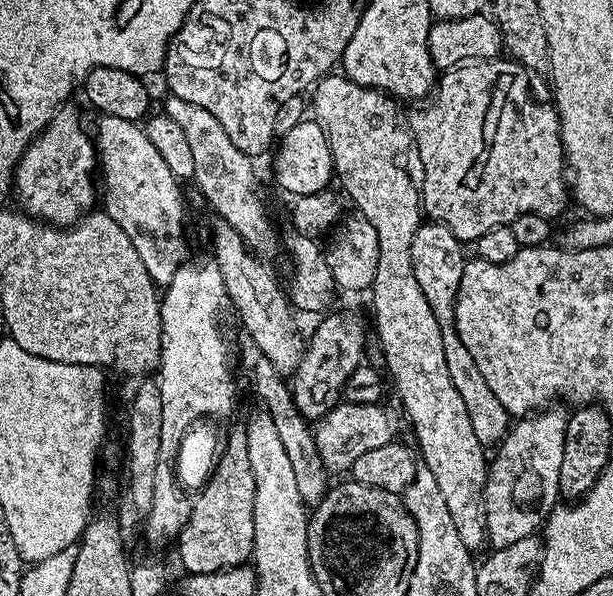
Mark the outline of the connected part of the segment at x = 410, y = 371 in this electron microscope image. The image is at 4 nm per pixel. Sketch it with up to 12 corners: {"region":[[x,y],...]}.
{"region":[[313,87],[334,177],[377,228],[389,375],[461,544],[484,545],[488,451],[410,259],[421,194],[396,99]]}

